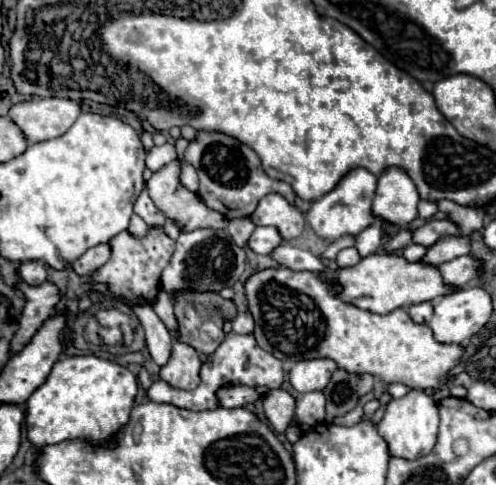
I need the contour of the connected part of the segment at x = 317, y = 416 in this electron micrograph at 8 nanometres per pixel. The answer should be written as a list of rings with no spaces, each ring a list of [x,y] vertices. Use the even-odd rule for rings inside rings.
[[[307,392],[297,398],[297,410],[295,410],[297,422],[307,426],[317,426],[325,418],[325,396],[321,392]]]

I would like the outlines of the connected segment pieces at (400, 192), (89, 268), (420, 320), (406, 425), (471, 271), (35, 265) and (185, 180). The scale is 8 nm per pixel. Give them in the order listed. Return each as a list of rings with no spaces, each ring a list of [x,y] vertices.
[[[391,166],[379,174],[373,212],[391,224],[409,224],[417,218],[419,192],[405,170]]]
[[[97,244],[93,248],[89,248],[77,262],[73,262],[73,270],[83,276],[83,274],[91,274],[95,270],[99,270],[99,266],[103,266],[111,256],[111,246],[109,244]]]
[[[419,302],[415,306],[409,306],[407,308],[407,314],[417,324],[429,324],[429,320],[433,316],[433,304],[431,302]]]
[[[409,390],[403,398],[391,398],[385,406],[385,414],[377,424],[381,438],[387,442],[389,454],[405,460],[415,460],[427,456],[437,440],[437,426],[439,426],[439,412],[437,402],[431,392],[425,390]]]
[[[459,256],[439,264],[439,274],[443,274],[443,282],[451,282],[451,286],[465,286],[479,274],[479,262],[471,256]]]
[[[21,262],[17,274],[29,286],[39,286],[47,280],[47,268],[41,262]]]
[[[182,156],[178,157],[181,163],[181,184],[192,192],[197,192],[199,187],[199,179],[195,168],[188,164]]]

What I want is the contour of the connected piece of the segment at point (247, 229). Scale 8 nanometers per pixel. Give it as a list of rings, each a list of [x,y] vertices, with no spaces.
[[[241,218],[241,220],[231,220],[229,226],[227,226],[227,232],[231,234],[233,242],[237,246],[247,246],[247,240],[251,236],[251,232],[255,230],[255,224],[249,220],[249,218]]]

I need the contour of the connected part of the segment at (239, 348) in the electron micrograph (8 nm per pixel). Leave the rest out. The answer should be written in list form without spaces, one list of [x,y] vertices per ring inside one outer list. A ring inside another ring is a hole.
[[[229,332],[225,336],[223,344],[209,356],[209,360],[211,360],[211,364],[203,364],[203,368],[201,368],[201,384],[195,390],[173,390],[167,382],[157,380],[147,390],[149,400],[167,402],[167,404],[173,404],[173,406],[185,408],[185,410],[213,410],[217,406],[215,392],[217,392],[217,388],[221,388],[227,382],[239,382],[239,384],[245,384],[251,388],[255,388],[255,386],[281,388],[281,384],[283,384],[285,374],[281,368],[281,360],[277,360],[273,354],[267,354],[263,348],[259,348],[253,334],[241,336],[241,334]]]

